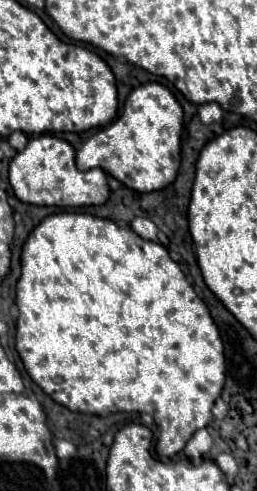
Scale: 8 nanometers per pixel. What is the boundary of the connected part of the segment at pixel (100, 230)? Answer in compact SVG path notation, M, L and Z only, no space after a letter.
M56 213L46 217L34 231L28 235L22 247L22 273L16 283L16 351L36 385L44 389L56 403L68 407L70 411L88 413L88 415L110 415L120 411L136 411L150 413L160 429L156 453L164 457L178 455L186 441L194 435L194 431L206 427L212 421L212 405L216 397L222 393L224 385L224 347L220 333L204 305L204 301L196 295L196 291L188 285L182 269L168 257L168 251L154 241L140 239L130 227L118 227L108 219L98 219L88 213Z

